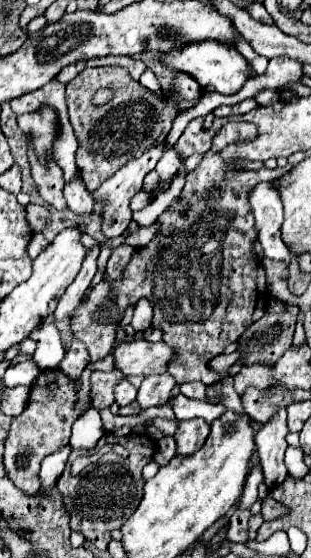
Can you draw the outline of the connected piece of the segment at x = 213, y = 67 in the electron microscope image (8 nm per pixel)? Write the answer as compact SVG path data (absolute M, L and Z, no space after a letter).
M202 40L190 42L182 48L174 48L170 52L160 54L160 64L172 72L184 72L192 76L202 90L206 92L220 92L220 94L234 94L242 88L242 84L250 78L248 62L238 54L236 48L218 40Z

